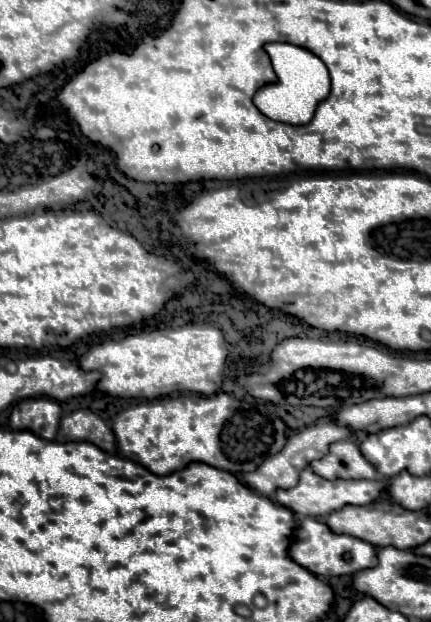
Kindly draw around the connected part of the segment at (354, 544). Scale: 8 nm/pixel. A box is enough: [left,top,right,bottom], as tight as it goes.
[291,518,377,578]

